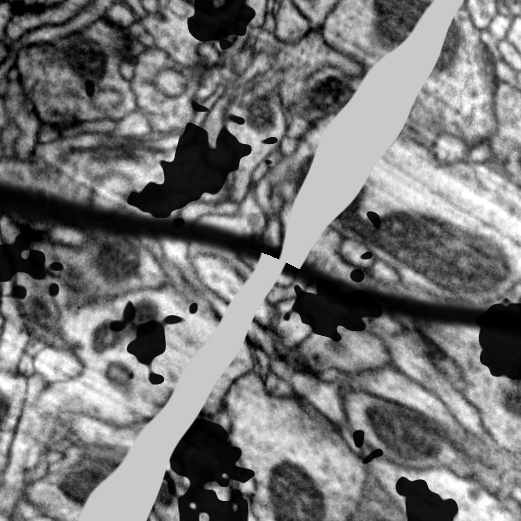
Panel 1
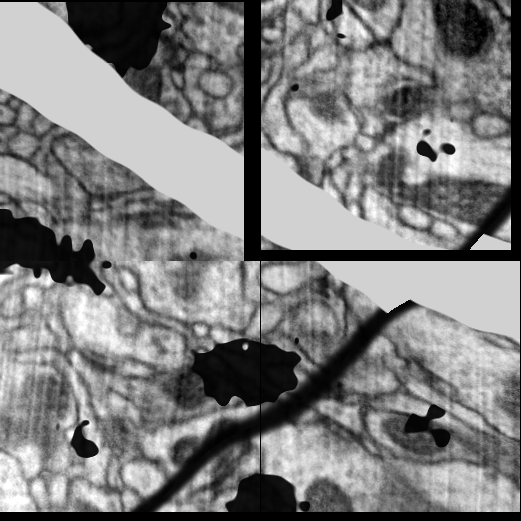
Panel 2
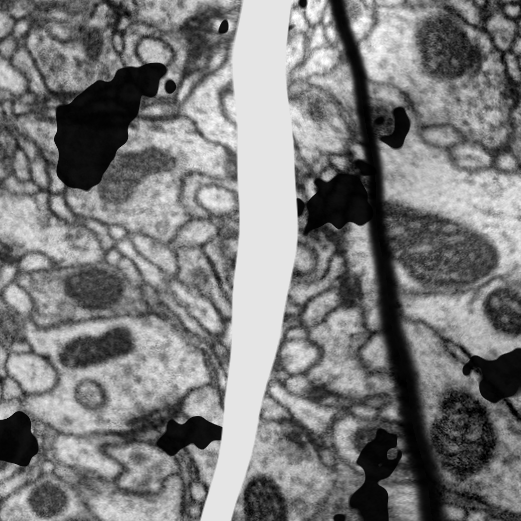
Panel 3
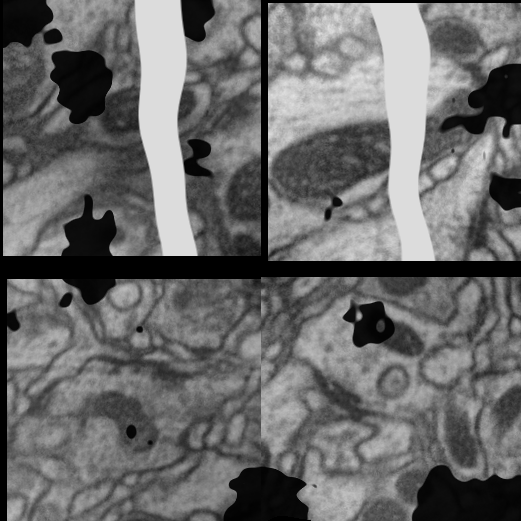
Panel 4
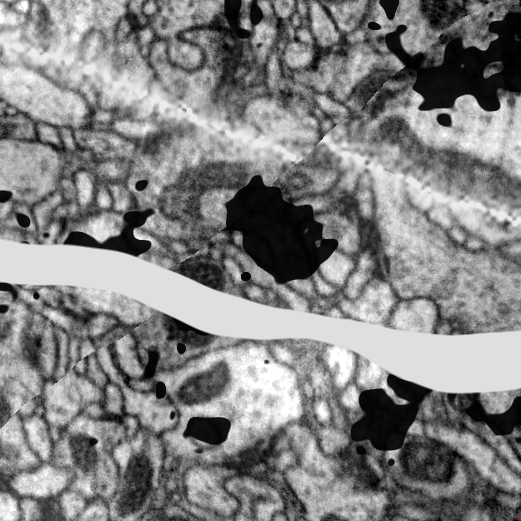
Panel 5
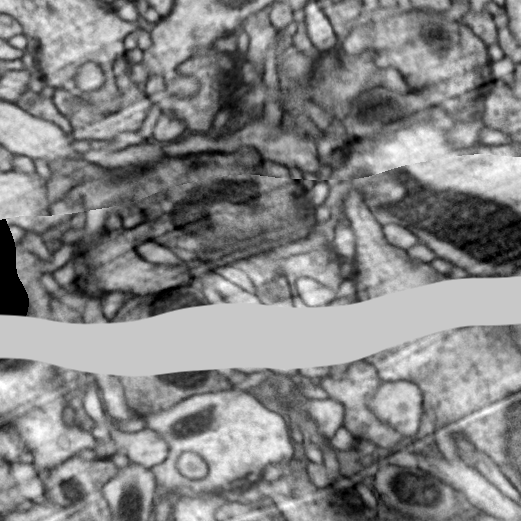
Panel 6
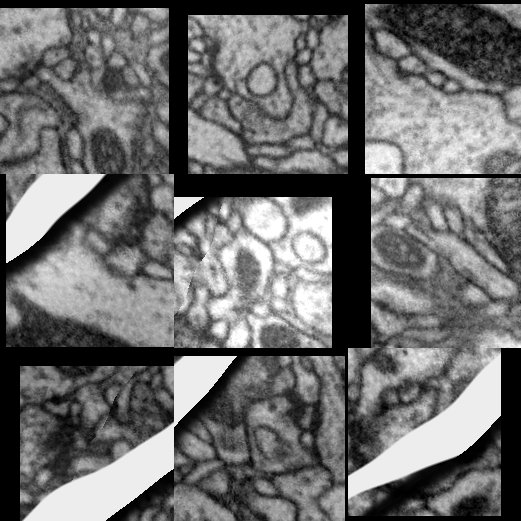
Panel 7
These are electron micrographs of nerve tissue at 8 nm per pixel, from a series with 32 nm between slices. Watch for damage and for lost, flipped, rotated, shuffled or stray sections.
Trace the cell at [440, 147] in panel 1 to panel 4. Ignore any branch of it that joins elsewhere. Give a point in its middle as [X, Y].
[329, 63]

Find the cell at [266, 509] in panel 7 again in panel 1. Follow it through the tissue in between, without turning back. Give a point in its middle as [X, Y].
[293, 329]

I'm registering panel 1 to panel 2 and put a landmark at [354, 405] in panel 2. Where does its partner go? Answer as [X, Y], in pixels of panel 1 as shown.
[331, 383]

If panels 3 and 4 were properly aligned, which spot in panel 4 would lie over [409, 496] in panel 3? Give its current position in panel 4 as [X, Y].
[110, 160]

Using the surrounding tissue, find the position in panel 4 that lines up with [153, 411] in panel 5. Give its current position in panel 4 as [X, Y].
[444, 364]

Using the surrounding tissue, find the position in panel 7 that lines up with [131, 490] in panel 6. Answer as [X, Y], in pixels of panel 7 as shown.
[247, 263]

